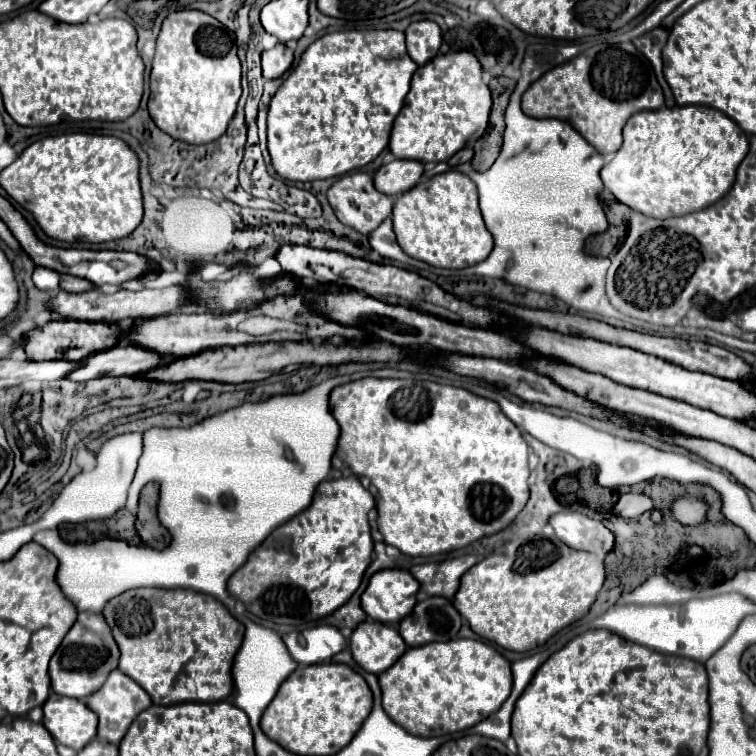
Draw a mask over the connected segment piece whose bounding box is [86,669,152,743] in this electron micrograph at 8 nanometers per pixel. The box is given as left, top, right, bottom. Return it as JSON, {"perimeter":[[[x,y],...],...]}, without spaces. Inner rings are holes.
{"perimeter":[[[114,669],[108,675],[106,683],[86,699],[86,705],[98,715],[98,735],[96,737],[110,741],[110,743],[118,743],[126,735],[126,731],[128,731],[130,723],[136,719],[136,715],[142,713],[144,709],[148,709],[148,705],[152,705],[152,699],[136,681],[132,681],[122,671]]]}

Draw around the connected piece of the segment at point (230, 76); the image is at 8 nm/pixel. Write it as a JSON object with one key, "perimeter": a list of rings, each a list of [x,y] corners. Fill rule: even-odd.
{"perimeter":[[[186,9],[170,13],[156,41],[150,89],[150,117],[170,137],[194,145],[220,139],[242,95],[240,59],[228,29],[202,11]]]}

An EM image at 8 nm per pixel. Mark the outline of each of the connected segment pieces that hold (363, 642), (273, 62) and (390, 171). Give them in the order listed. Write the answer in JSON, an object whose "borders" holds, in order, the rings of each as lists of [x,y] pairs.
{"borders":[[[[366,621],[350,635],[350,653],[368,673],[384,673],[406,651],[404,639],[396,629],[380,621]]],[[[278,43],[274,49],[262,53],[262,73],[266,79],[282,77],[292,65],[292,49]]],[[[396,159],[388,165],[382,165],[376,171],[374,185],[380,193],[388,197],[398,197],[418,183],[418,179],[422,177],[422,171],[424,171],[424,165],[418,161]]]]}

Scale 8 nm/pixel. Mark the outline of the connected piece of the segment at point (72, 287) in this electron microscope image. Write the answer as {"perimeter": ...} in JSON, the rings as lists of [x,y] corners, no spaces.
{"perimeter":[[[68,275],[60,277],[60,289],[64,289],[64,291],[80,293],[80,291],[92,291],[94,287],[96,285],[90,285],[90,281],[84,281],[82,277],[68,277]]]}

